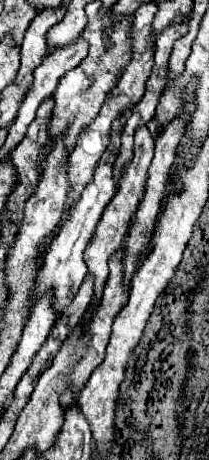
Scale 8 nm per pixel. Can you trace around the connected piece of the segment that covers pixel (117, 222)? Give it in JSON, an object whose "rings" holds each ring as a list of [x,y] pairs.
{"rings":[[[139,125],[137,131],[135,131],[135,145],[133,145],[133,159],[125,165],[125,173],[123,177],[119,179],[119,191],[117,195],[111,199],[111,203],[107,205],[101,221],[99,221],[99,227],[95,231],[95,237],[91,239],[89,247],[85,249],[85,263],[87,267],[93,269],[93,275],[95,275],[95,299],[99,299],[99,295],[103,293],[103,287],[107,283],[107,277],[109,277],[109,257],[113,255],[113,251],[117,247],[121,247],[123,239],[125,239],[125,233],[127,233],[127,227],[131,223],[131,215],[135,213],[141,197],[143,197],[143,191],[145,191],[145,181],[147,181],[147,169],[151,165],[151,155],[153,155],[153,139],[151,139],[151,133],[147,131],[147,125]]]}

